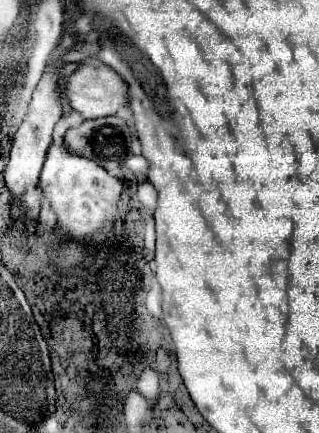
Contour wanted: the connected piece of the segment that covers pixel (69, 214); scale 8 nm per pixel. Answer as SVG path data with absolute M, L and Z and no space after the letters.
M57 138L47 152L47 160L41 172L41 188L55 210L59 232L67 238L85 240L89 234L101 230L107 222L115 220L123 182L109 176L105 168L101 168L97 162L77 156L65 146L63 138Z

